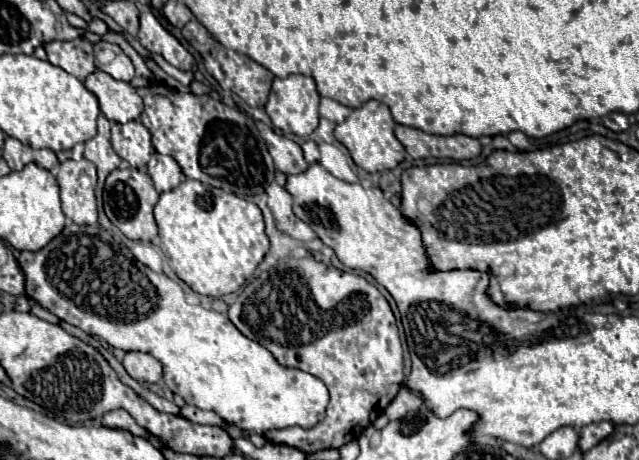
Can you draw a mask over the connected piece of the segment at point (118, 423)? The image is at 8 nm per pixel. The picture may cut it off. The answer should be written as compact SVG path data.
M124 410L106 412L106 414L102 416L102 424L104 424L106 428L128 430L130 434L134 434L134 436L140 436L140 438L148 438L148 436L150 436L150 434L148 434L144 428L140 428L140 426L136 424L136 420L132 420L132 416L128 416L128 412L124 412Z

